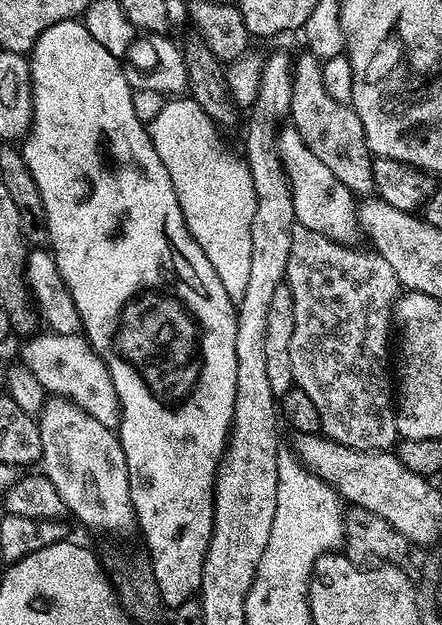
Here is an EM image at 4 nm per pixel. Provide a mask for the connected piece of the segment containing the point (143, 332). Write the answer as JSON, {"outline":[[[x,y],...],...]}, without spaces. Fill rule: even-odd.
{"outline":[[[69,20],[46,28],[46,32],[38,36],[34,48],[30,51],[30,65],[32,127],[28,130],[28,137],[23,139],[22,153],[34,176],[34,184],[38,184],[38,192],[42,192],[42,204],[46,204],[50,249],[56,255],[58,272],[78,308],[82,333],[91,344],[92,351],[108,365],[110,380],[120,401],[118,437],[122,444],[122,452],[126,456],[132,510],[136,513],[138,530],[140,526],[141,532],[144,533],[144,542],[148,545],[146,554],[152,563],[160,598],[165,607],[175,608],[199,591],[202,568],[212,539],[216,470],[220,466],[221,456],[228,449],[228,431],[232,428],[234,416],[234,392],[238,388],[238,359],[234,356],[237,307],[230,300],[230,296],[226,296],[226,288],[222,288],[222,280],[218,280],[218,272],[214,272],[214,264],[206,260],[206,252],[198,248],[184,222],[174,184],[170,184],[170,172],[166,172],[166,164],[162,164],[162,160],[158,160],[158,152],[154,152],[147,125],[143,121],[140,123],[140,118],[136,115],[136,102],[132,99],[134,91],[128,82],[128,75],[121,59],[111,55],[106,48],[98,44],[97,40],[90,36],[83,21]],[[140,282],[146,282],[148,286],[162,286],[164,294],[172,296],[172,320],[176,322],[176,326],[112,326],[120,304],[138,288]]]}

